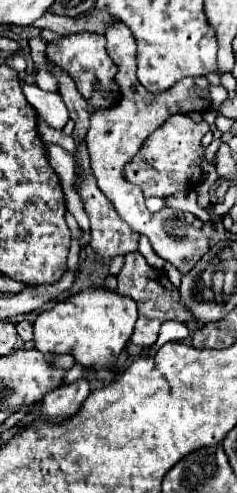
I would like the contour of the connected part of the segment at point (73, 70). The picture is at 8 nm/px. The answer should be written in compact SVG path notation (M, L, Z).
M74 33L74 35L62 37L46 47L46 59L74 79L76 89L90 103L90 109L106 109L106 105L114 105L114 101L118 99L118 85L114 81L114 73L118 73L118 67L106 53L104 35Z

